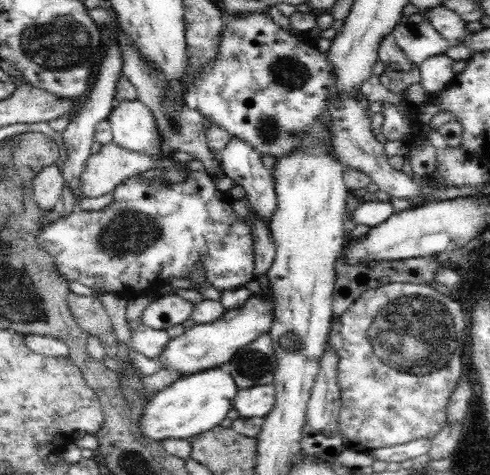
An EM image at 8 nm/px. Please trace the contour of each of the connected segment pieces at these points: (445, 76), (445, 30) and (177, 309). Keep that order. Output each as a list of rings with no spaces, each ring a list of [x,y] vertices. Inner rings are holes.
[[[446,54],[426,58],[419,65],[420,76],[422,76],[419,83],[425,92],[437,93],[438,90],[442,90],[442,86],[446,86],[450,78],[454,77],[453,64],[454,59]]]
[[[442,4],[432,8],[432,10],[428,10],[426,12],[426,19],[442,35],[442,38],[451,41],[453,44],[464,42],[466,36],[471,32],[466,27],[467,22],[460,15],[447,9]]]
[[[176,295],[156,296],[140,316],[140,322],[155,330],[166,330],[192,317],[193,304]]]

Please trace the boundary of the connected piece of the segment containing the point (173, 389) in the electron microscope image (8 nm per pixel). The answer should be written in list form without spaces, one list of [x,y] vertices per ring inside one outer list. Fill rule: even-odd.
[[[210,367],[196,374],[185,375],[159,390],[156,396],[149,400],[138,421],[138,427],[144,436],[158,442],[169,438],[191,439],[220,425],[227,418],[238,391],[232,375],[223,372],[220,367]]]

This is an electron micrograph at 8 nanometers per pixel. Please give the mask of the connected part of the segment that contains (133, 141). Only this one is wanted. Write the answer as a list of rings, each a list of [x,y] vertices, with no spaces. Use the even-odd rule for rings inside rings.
[[[140,99],[116,103],[108,119],[116,145],[158,157],[162,142],[159,130],[152,111]]]

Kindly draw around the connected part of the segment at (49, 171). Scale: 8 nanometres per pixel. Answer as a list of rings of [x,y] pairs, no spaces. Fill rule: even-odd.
[[[56,164],[45,166],[32,178],[32,190],[36,205],[42,209],[54,208],[64,188],[63,174]]]

